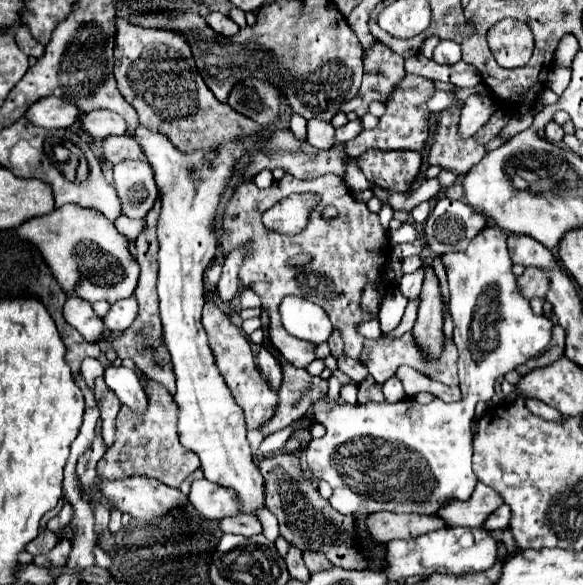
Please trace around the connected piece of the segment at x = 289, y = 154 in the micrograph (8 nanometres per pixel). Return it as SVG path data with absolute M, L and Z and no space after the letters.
M272 130L272 132L268 132L268 136L260 142L260 148L256 150L252 164L250 164L250 166L246 168L246 172L244 172L244 178L246 178L246 180L252 180L252 178L254 178L260 170L264 170L264 168L268 168L268 170L282 168L282 170L288 170L288 174L292 174L292 176L296 176L296 178L302 178L302 180L318 178L318 176L324 176L324 174L344 176L346 164L348 164L350 160L352 160L352 158L346 154L346 148L344 148L342 142L338 142L338 144L332 146L330 150L316 150L316 148L312 148L310 144L302 144L300 140L296 140L290 130Z

